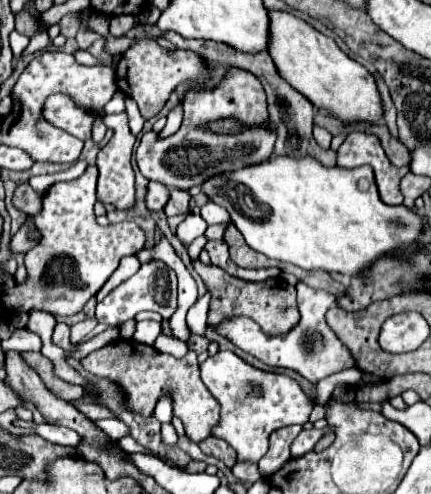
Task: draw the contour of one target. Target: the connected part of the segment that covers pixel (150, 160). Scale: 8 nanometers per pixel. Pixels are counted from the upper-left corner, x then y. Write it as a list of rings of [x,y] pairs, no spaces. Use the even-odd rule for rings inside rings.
[[[231,68],[221,78],[221,82],[217,86],[185,92],[185,96],[183,96],[183,122],[181,122],[181,128],[173,136],[159,138],[159,134],[155,130],[149,130],[143,134],[141,144],[135,152],[137,166],[147,180],[161,182],[169,188],[189,190],[193,186],[201,186],[203,182],[207,182],[209,178],[213,178],[217,174],[233,172],[233,170],[239,170],[243,166],[255,166],[255,164],[269,160],[273,154],[273,144],[275,144],[275,130],[269,128],[269,122],[271,120],[269,120],[267,102],[265,102],[265,90],[263,90],[261,82],[257,82],[257,78],[253,74],[249,74],[247,70]],[[217,120],[235,120],[235,122],[239,122],[239,130],[237,132],[213,132],[211,128],[207,128],[209,122],[217,122]]]

